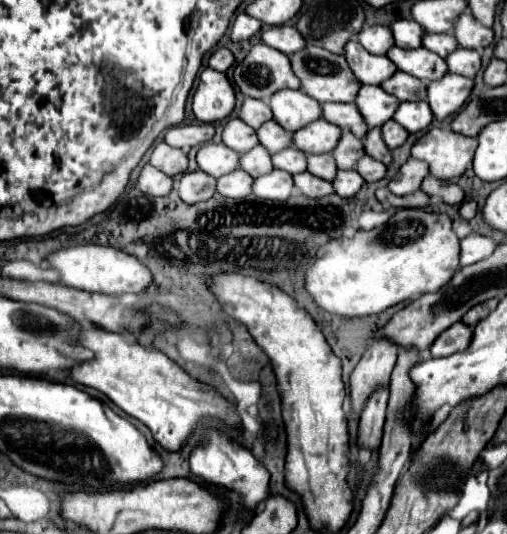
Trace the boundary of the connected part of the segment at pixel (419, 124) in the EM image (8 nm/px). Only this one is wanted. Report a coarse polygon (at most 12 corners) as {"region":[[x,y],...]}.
{"region":[[401,102],[393,120],[419,132],[431,124],[427,102]]}

